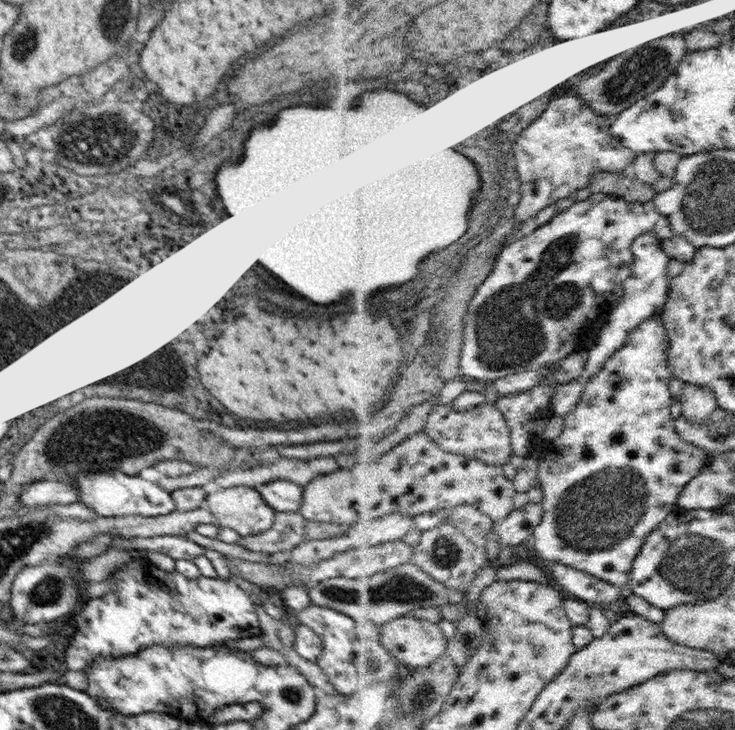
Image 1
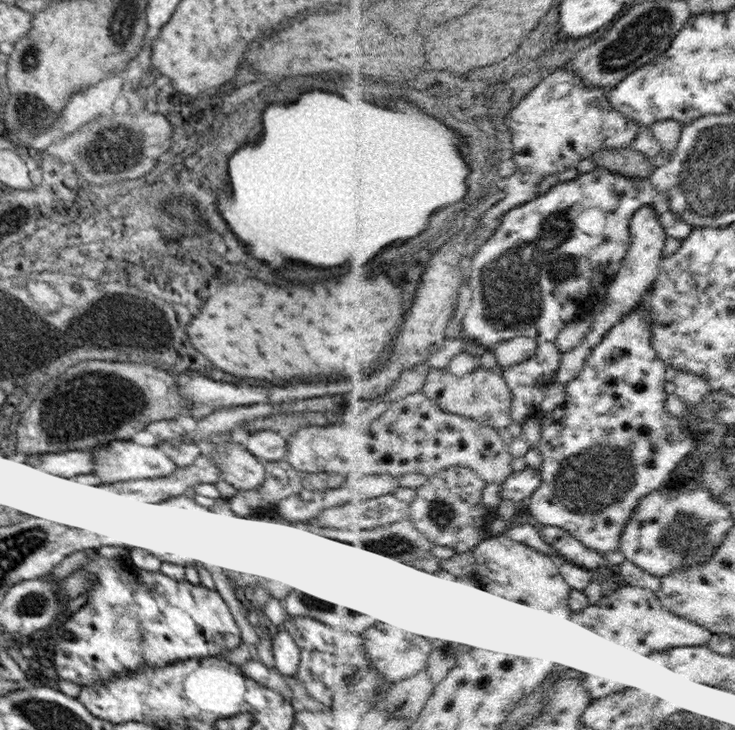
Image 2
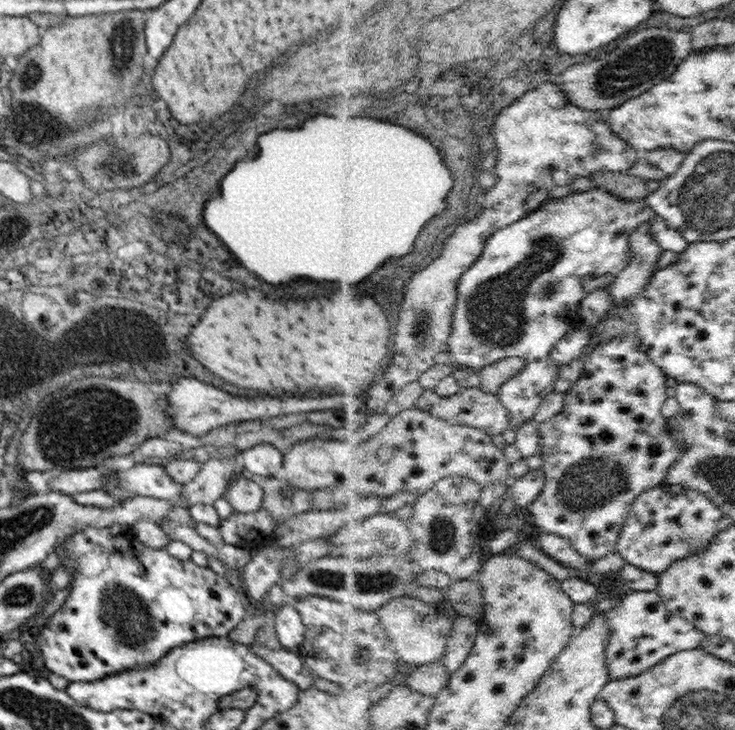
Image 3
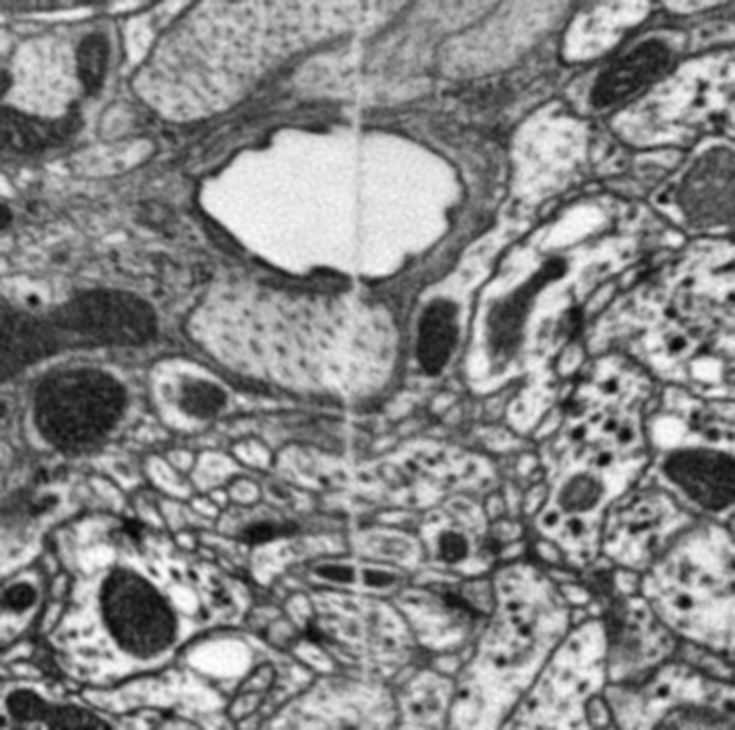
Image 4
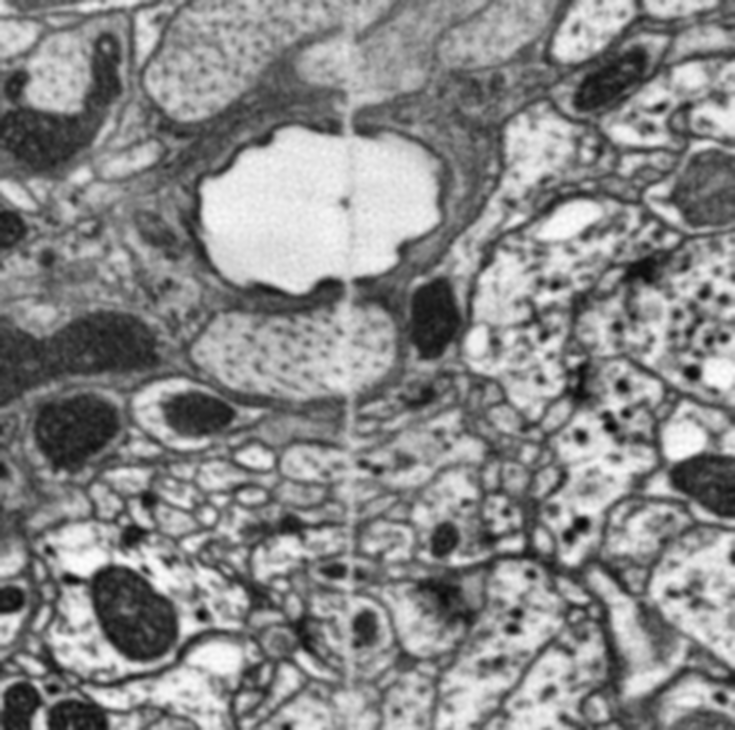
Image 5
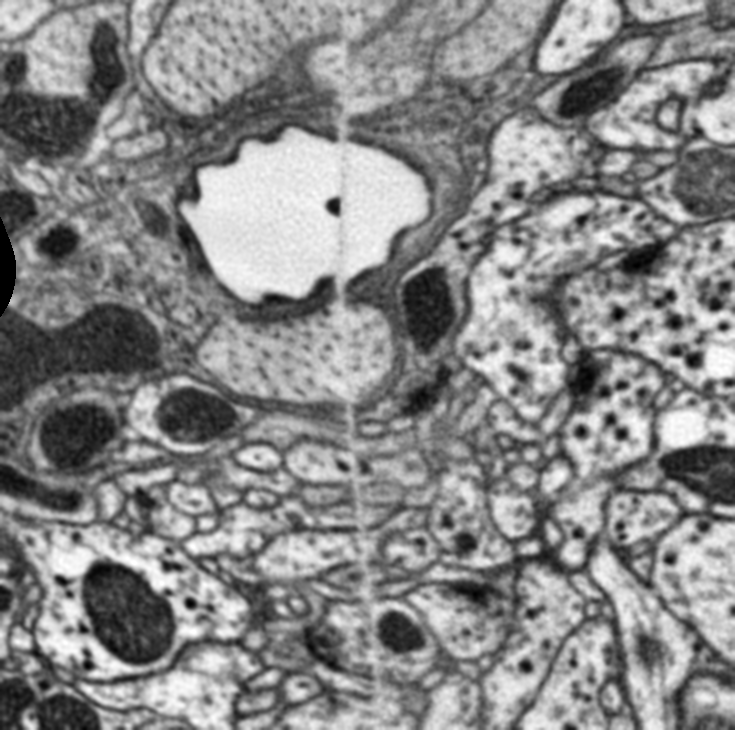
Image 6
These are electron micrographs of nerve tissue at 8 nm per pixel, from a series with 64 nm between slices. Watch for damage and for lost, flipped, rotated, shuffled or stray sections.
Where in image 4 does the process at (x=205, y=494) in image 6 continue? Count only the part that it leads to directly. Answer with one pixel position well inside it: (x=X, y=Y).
(x=159, y=474)

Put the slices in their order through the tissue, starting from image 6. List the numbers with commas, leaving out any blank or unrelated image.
6, 5, 4, 3, 2, 1

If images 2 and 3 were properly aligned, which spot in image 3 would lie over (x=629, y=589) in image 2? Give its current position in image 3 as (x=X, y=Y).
(x=630, y=596)

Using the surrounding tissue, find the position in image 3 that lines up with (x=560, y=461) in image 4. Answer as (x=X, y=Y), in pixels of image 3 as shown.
(x=568, y=446)

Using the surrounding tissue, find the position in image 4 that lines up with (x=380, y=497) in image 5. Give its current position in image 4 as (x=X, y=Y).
(x=385, y=511)

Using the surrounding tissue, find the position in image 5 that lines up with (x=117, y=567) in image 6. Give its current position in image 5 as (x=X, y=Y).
(x=120, y=565)

